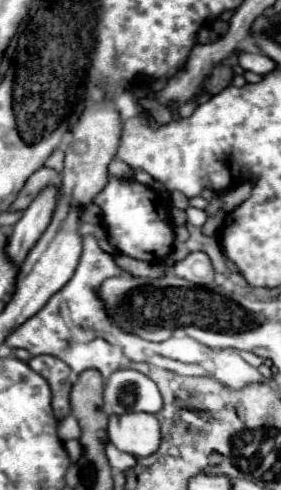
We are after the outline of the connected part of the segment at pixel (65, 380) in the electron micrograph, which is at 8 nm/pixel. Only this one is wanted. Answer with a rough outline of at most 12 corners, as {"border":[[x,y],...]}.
{"border":[[52,355],[28,365],[50,383],[54,415],[70,413],[70,367]]}

